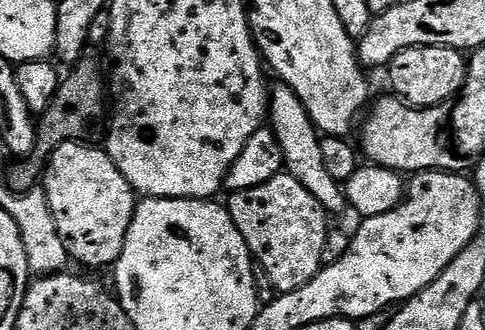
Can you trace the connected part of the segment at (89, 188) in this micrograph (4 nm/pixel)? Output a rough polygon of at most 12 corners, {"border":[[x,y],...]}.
{"border":[[60,144],[44,167],[75,263],[113,267],[136,195],[105,149]]}

